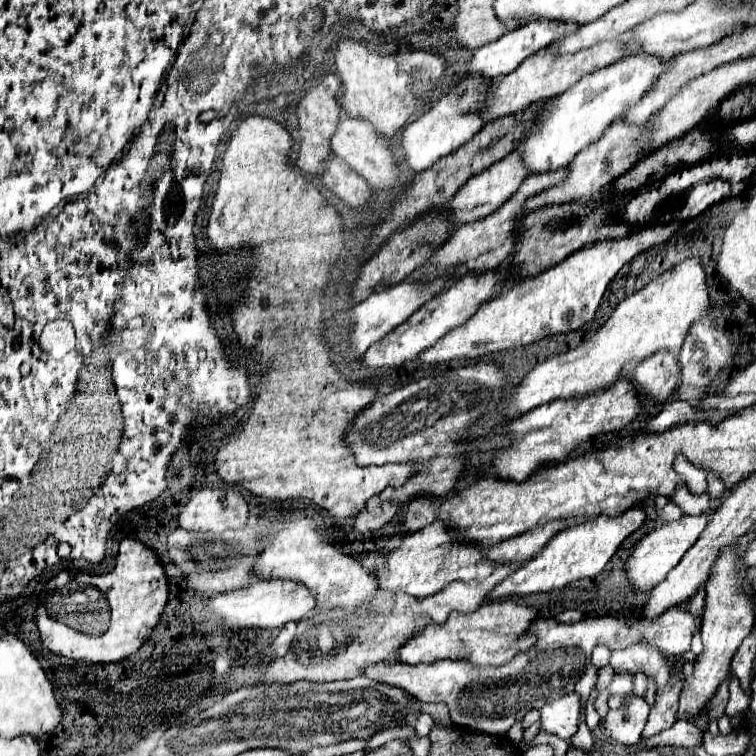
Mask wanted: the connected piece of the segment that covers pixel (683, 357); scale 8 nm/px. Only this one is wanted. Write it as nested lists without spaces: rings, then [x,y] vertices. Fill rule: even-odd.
[[[695,321],[685,337],[685,343],[679,351],[679,363],[681,363],[681,383],[677,389],[677,399],[687,401],[689,405],[693,405],[693,409],[697,411],[697,419],[709,425],[717,425],[723,419],[731,417],[735,411],[721,411],[721,409],[703,409],[701,399],[707,397],[707,387],[711,385],[711,381],[719,375],[721,369],[725,369],[729,363],[733,361],[733,343],[729,333],[719,333],[717,325],[707,325],[701,321]]]

